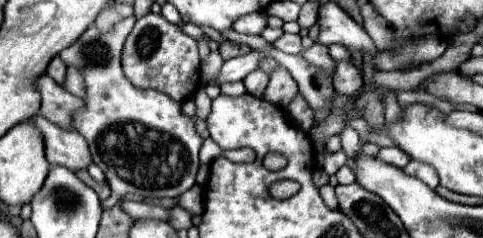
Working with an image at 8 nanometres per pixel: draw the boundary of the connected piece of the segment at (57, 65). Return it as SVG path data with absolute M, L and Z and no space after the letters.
M55 56L55 60L49 62L47 66L47 76L51 76L61 86L65 82L65 74L67 74L67 64L59 56Z

